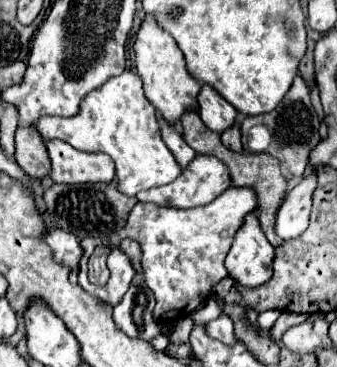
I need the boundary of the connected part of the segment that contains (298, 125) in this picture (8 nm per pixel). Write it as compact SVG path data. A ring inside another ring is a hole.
M297 75L293 79L291 89L287 91L287 95L283 97L283 101L271 111L263 115L263 123L271 129L273 133L273 141L271 147L267 149L269 155L277 157L281 167L293 175L293 177L301 177L305 173L307 161L309 161L309 153L311 149L319 143L319 117L315 113L315 109L311 107L309 101L309 87L305 83L305 79L301 75Z

